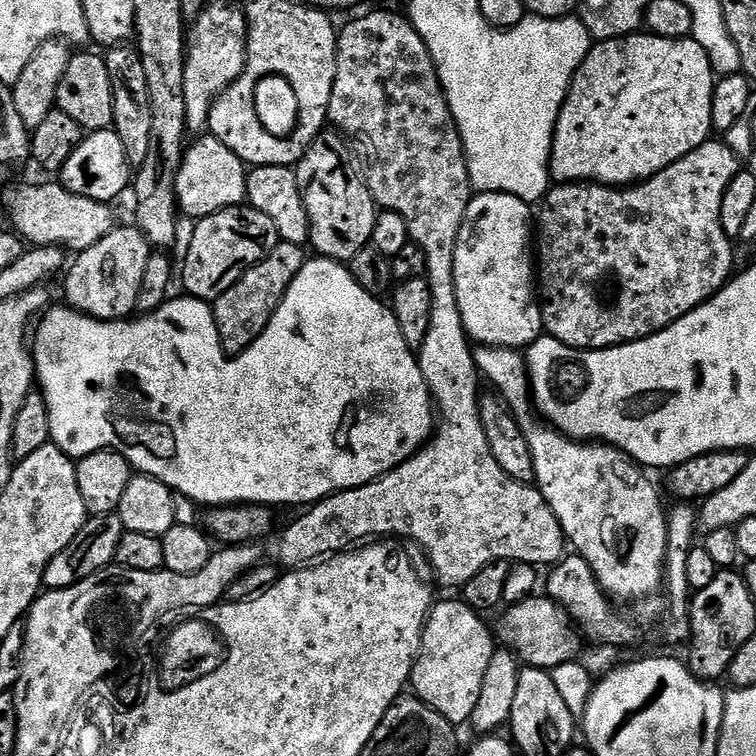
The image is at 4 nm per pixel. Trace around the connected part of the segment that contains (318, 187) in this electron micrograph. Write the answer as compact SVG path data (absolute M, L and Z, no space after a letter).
M325 130L304 151L304 156L301 158L300 163L295 165L294 168L298 182L300 183L300 190L304 194L306 214L310 218L308 244L310 248L316 251L313 253L317 257L326 260L339 260L341 262L352 260L354 254L358 254L358 250L369 247L372 239L378 205L370 194L368 185L364 183L363 175L354 167L353 156L354 153L348 141L339 132Z

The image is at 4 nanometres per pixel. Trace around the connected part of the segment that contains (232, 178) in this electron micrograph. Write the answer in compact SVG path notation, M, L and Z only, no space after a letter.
M204 134L197 140L200 140L197 144L189 143L187 145L184 161L178 174L176 203L179 211L185 216L199 218L220 212L223 208L235 208L243 205L248 198L249 169L238 158L238 154L234 154L234 150L230 150L230 146L222 146L222 142L218 142L216 136Z

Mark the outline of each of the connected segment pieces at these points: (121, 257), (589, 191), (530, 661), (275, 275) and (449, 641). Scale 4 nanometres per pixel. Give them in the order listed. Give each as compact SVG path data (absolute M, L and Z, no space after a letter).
M118 226L102 242L90 246L71 261L64 280L64 292L68 295L67 307L75 308L84 316L99 320L123 320L136 312L138 290L142 287L142 274L146 274L146 262L153 254L153 247L135 226Z
M710 138L702 146L698 146L690 154L686 154L678 162L674 162L657 176L651 176L635 186L609 186L591 182L575 184L557 183L549 187L548 193L538 204L538 299L540 313L544 319L544 332L571 348L595 350L598 348L614 348L618 344L629 344L632 340L641 340L661 332L675 320L680 320L690 310L711 300L733 275L732 244L733 241L722 230L720 211L722 210L722 194L726 194L726 186L742 170L741 157L727 147L719 139Z
M533 594L522 602L511 605L500 620L498 640L505 648L511 648L525 665L551 670L571 660L579 661L582 633L568 612L547 594Z
M285 240L274 246L266 258L262 258L230 290L226 290L212 304L214 322L218 326L218 338L222 350L230 357L241 356L270 326L270 318L278 310L282 298L286 298L286 290L290 290L290 282L298 278L298 270L302 270L306 259L305 249L299 244L291 244Z
M463 599L444 600L433 603L428 613L428 621L424 624L424 633L420 639L420 653L416 656L416 665L412 667L410 681L411 691L426 706L438 710L442 718L446 718L453 726L467 725L474 714L474 706L478 706L478 694L482 694L482 680L486 678L486 670L490 667L492 655L498 647L494 632L484 625L485 617Z

